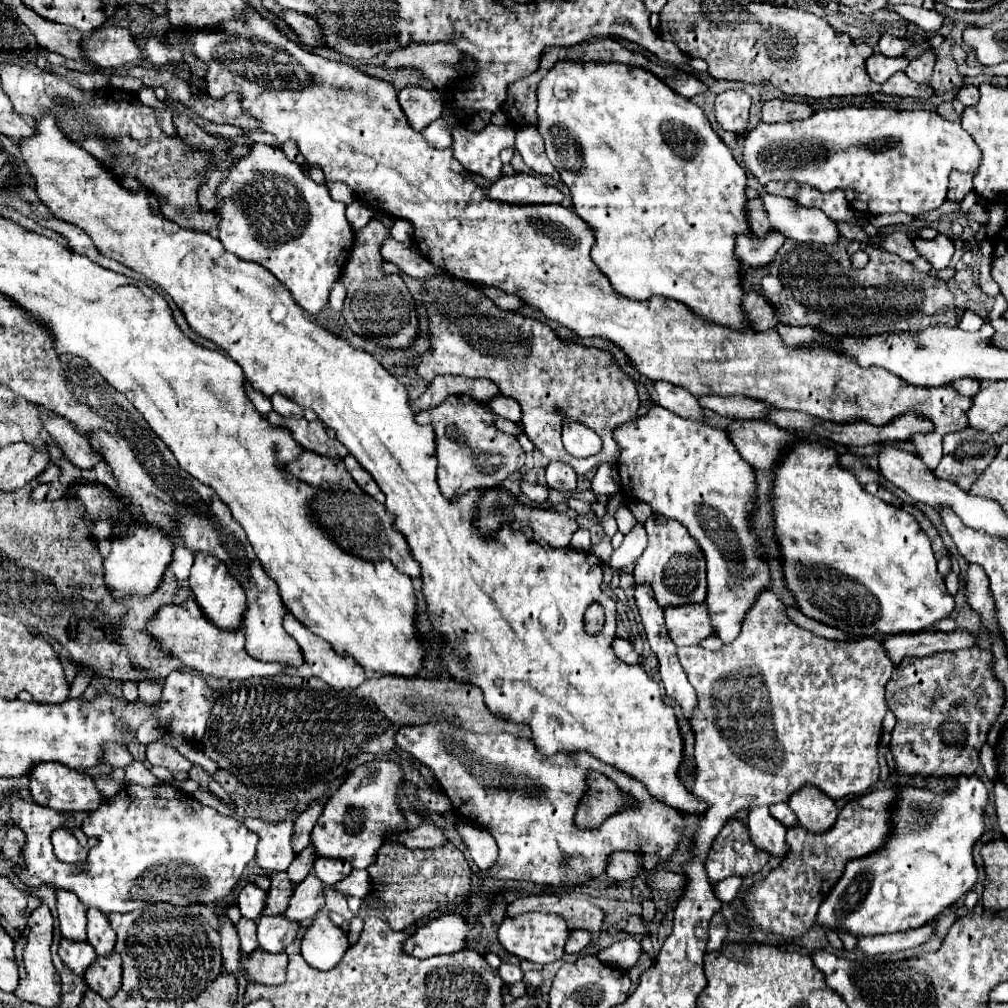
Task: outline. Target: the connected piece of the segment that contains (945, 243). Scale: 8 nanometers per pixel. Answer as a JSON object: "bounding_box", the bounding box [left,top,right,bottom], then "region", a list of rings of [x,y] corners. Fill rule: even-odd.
{"bounding_box":[914,235,954,269],"region":[[[938,235],[934,237],[932,241],[926,241],[926,239],[920,239],[916,237],[914,239],[914,247],[918,249],[918,253],[934,267],[934,269],[944,269],[948,267],[952,255],[954,255],[954,241],[948,237],[948,235]]]}

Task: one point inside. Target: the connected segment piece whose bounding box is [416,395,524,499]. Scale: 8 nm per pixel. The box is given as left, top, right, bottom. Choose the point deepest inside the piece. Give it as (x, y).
(472, 452)

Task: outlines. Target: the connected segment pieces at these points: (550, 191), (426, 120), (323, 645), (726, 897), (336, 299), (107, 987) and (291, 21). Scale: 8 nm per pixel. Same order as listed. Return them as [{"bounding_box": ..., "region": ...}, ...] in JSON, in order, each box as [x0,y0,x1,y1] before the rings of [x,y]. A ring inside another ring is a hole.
[{"bounding_box":[488,173,564,203],"region":[[[528,173],[502,175],[488,189],[488,197],[504,203],[562,203],[564,199],[560,189]]]},{"bounding_box":[398,85,444,129],"region":[[[408,85],[400,91],[398,101],[406,111],[406,117],[414,129],[424,129],[432,121],[436,121],[444,111],[442,93],[436,89],[424,89]]]},{"bounding_box":[284,613,366,689],"region":[[[292,613],[284,615],[284,629],[296,639],[304,653],[304,661],[314,671],[314,677],[326,681],[334,689],[356,689],[366,681],[366,671],[352,657],[340,657],[330,643],[322,641],[304,627]]]},{"bounding_box":[714,877,742,903],"region":[[[728,877],[728,879],[724,879],[724,881],[720,881],[720,883],[714,885],[714,893],[716,893],[716,897],[722,903],[730,903],[736,897],[740,885],[742,885],[740,877]]]},{"bounding_box":[330,279,346,311],"region":[[[338,279],[332,287],[332,293],[330,293],[330,309],[332,311],[342,311],[342,303],[344,303],[344,297],[346,297],[346,289],[342,285],[342,279]]]},{"bounding_box":[84,951,122,997],"region":[[[116,951],[106,957],[96,957],[94,967],[84,975],[86,985],[102,997],[112,997],[122,985],[122,959]]]},{"bounding_box":[272,9,328,49],"region":[[[272,9],[280,19],[284,19],[290,29],[294,29],[294,33],[300,37],[302,43],[310,45],[310,47],[316,47],[316,49],[326,49],[328,45],[322,43],[324,35],[318,27],[318,21],[316,19],[310,19],[308,15],[300,15],[298,11],[286,11],[286,9]]]}]

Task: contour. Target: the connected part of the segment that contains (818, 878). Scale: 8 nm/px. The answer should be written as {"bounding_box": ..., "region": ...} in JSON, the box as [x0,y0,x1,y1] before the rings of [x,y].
{"bounding_box":[744,789,898,937],"region":[[[878,789],[866,795],[852,797],[842,807],[834,827],[830,827],[826,835],[810,835],[810,831],[802,825],[790,827],[786,835],[790,853],[786,855],[784,863],[774,869],[774,883],[754,885],[744,897],[744,903],[750,909],[752,919],[764,931],[772,931],[782,937],[796,937],[810,929],[820,903],[828,895],[828,889],[834,885],[834,879],[842,875],[844,865],[850,859],[870,855],[878,847],[882,847],[882,841],[890,831],[888,807],[894,803],[896,797],[898,791],[894,789]]]}

